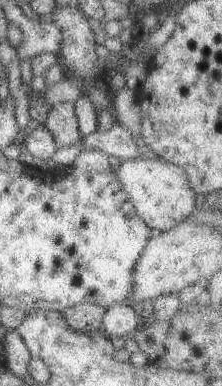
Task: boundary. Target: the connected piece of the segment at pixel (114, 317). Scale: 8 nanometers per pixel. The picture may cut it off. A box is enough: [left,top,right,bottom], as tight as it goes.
[102,303,143,339]

